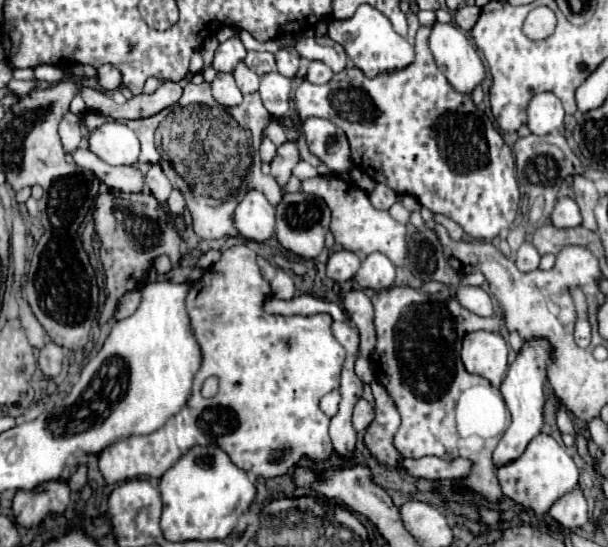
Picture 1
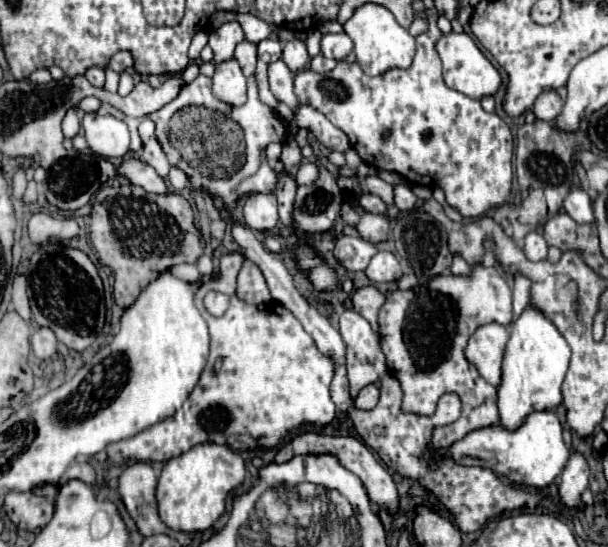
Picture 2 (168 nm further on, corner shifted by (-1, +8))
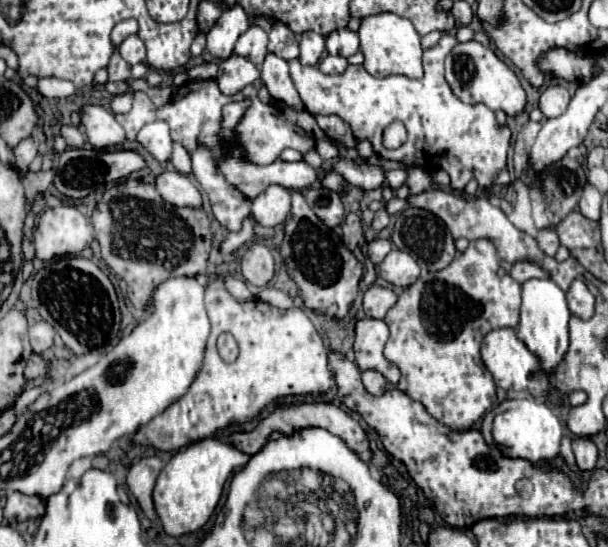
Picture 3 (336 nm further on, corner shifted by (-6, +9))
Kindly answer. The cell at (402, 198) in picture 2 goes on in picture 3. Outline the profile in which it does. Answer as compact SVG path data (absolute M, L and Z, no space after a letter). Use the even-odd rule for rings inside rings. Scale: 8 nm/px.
M391 170L387 172L387 184L395 190L399 190L403 184L405 184L405 172L403 170Z

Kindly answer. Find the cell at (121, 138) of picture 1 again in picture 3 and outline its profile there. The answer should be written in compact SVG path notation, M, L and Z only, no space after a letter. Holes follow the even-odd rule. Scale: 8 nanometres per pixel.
M85 106L81 110L81 124L85 128L89 144L97 150L119 146L125 142L125 130L115 120L113 112L101 106Z

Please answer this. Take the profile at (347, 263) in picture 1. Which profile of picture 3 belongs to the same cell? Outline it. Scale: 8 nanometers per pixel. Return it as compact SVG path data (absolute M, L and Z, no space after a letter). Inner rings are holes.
M383 238L371 240L371 242L367 244L367 256L369 256L369 260L371 260L375 266L389 254L389 250L391 250L391 242L389 242L389 240L383 240Z

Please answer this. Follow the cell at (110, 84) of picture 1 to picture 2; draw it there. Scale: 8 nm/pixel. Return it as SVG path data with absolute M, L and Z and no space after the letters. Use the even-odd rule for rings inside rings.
M118 51L118 53L110 59L110 63L108 63L108 67L114 69L116 73L130 71L132 65L134 65L134 59L132 59L132 53L130 53L130 51Z

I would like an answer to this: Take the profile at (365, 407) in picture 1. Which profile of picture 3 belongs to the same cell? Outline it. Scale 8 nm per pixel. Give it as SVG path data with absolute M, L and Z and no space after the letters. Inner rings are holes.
M367 370L363 372L363 386L367 388L367 392L371 392L373 396L381 396L385 392L385 378L375 372L375 370Z

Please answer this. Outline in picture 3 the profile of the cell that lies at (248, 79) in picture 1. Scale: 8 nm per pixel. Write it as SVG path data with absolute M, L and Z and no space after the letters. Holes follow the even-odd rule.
M255 24L249 26L249 30L239 36L233 54L251 60L255 66L261 66L267 56L267 32Z

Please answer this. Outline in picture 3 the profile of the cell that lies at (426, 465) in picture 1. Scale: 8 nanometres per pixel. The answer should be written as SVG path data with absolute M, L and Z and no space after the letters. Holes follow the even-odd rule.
M533 396L517 398L517 400L503 400L491 412L485 414L481 422L481 432L485 440L501 446L507 456L531 460L531 464L549 462L559 456L561 438L563 438L563 424L553 406L547 406Z

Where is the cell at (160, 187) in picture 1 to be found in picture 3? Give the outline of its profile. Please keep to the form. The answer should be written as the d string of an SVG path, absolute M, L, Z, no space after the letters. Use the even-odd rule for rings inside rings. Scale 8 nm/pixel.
M163 120L145 124L141 128L141 132L137 134L137 142L159 162L165 164L167 160L171 160L171 148L173 148L173 140L169 136L169 126Z

